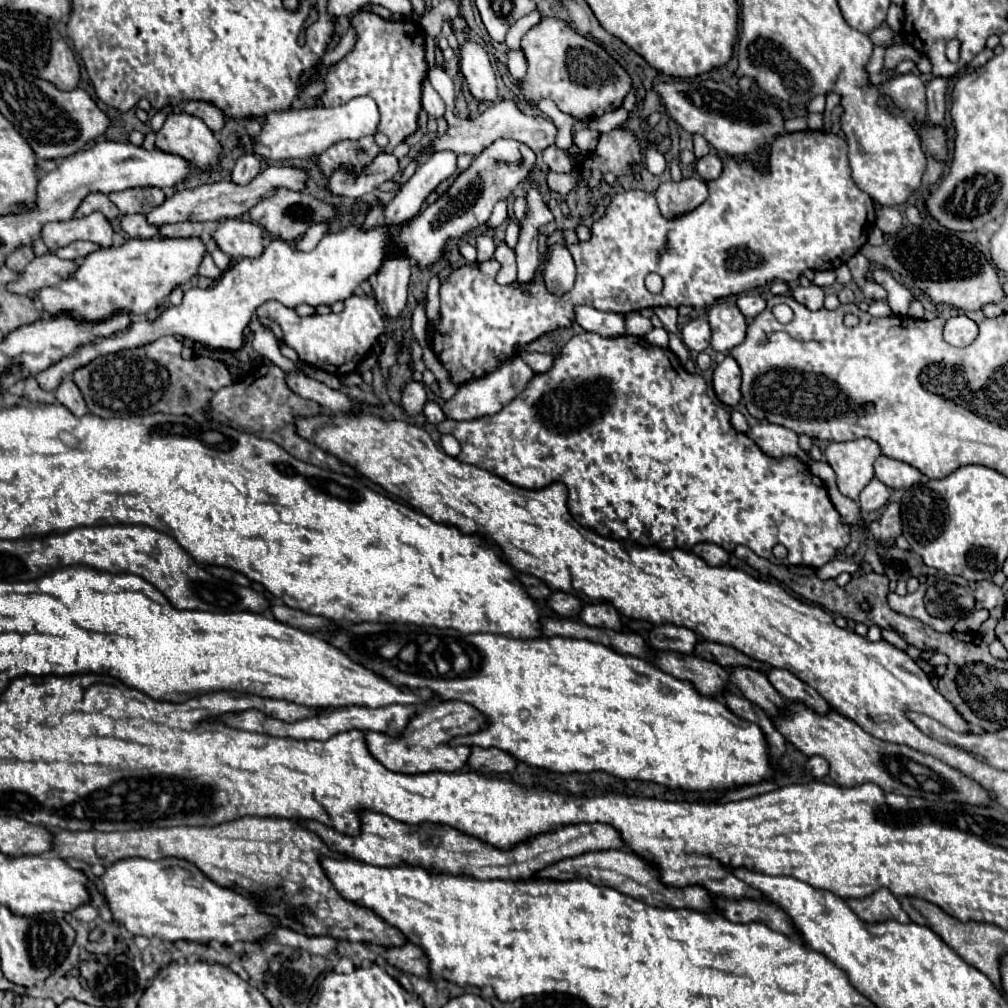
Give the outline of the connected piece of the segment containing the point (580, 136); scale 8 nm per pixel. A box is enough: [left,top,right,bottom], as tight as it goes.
[573,128,599,152]

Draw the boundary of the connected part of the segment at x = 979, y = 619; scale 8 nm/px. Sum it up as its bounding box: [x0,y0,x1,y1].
[955,610,987,632]

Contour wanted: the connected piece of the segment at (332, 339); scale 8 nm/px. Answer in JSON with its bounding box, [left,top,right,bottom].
[257,296,385,376]

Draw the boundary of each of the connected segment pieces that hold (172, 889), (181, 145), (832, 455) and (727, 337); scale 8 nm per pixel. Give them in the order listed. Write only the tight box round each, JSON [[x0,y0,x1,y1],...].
[[101,858,277,946],[157,112,221,168],[825,438,881,500],[709,302,745,352]]

